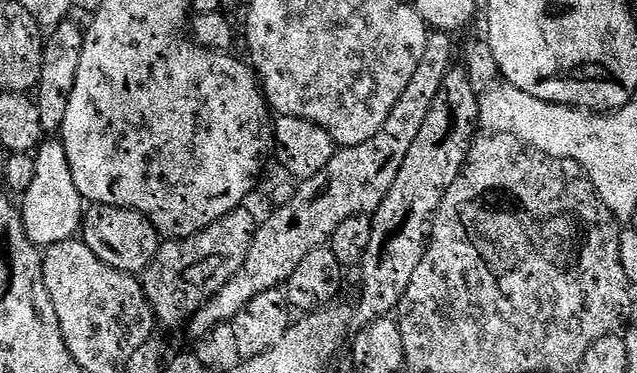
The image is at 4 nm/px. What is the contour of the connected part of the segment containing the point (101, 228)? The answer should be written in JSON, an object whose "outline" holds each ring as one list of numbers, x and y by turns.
{"outline":[[104,203,86,208,81,219,81,238,85,245,89,245,89,249,93,249,93,253,97,253,97,257,101,257,101,261,105,261,105,265,132,273,146,272,157,257,161,242,160,233,151,224,149,217,128,207,114,207]]}

